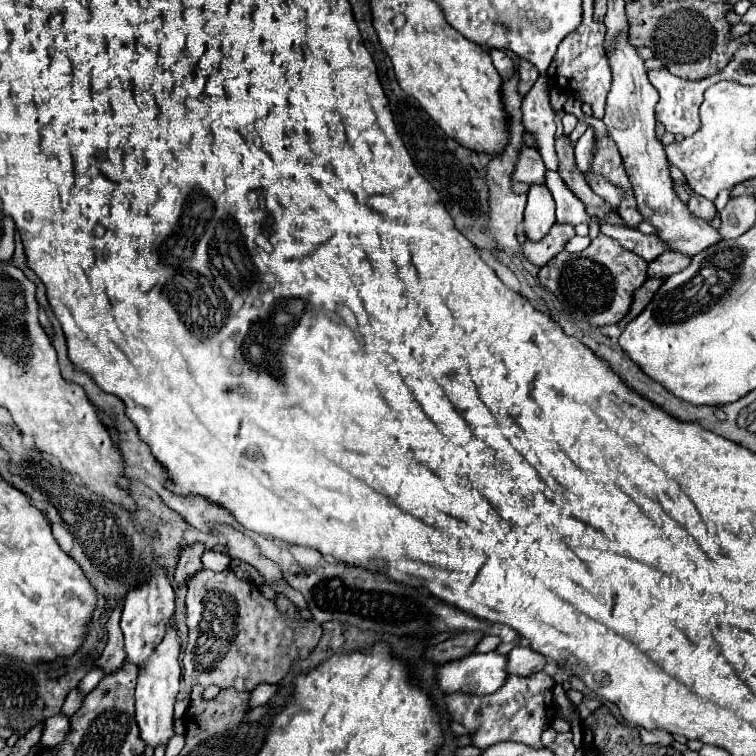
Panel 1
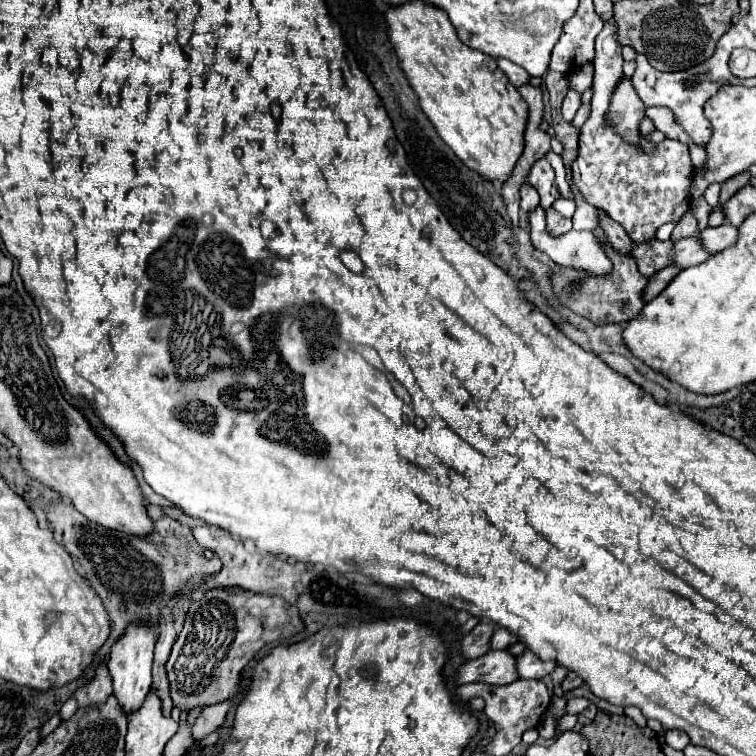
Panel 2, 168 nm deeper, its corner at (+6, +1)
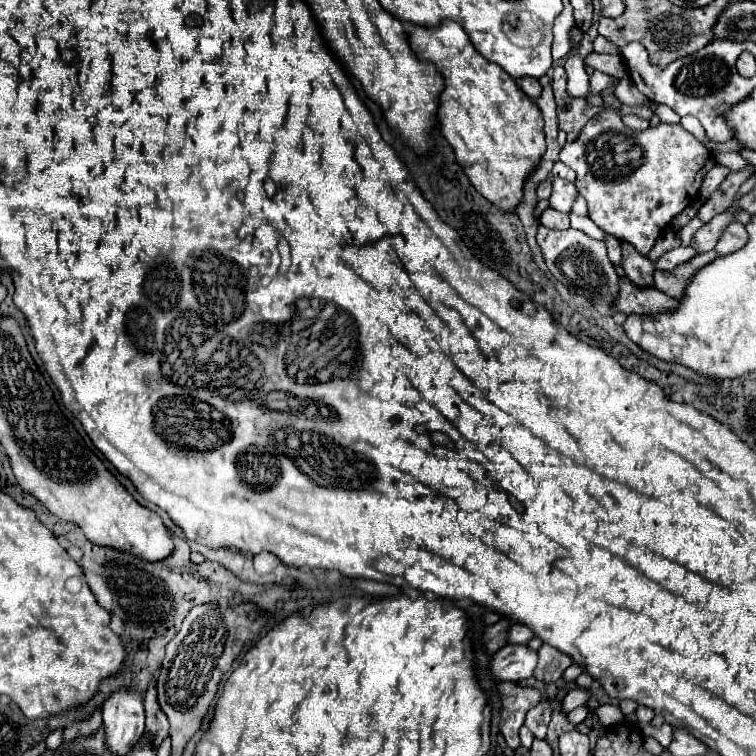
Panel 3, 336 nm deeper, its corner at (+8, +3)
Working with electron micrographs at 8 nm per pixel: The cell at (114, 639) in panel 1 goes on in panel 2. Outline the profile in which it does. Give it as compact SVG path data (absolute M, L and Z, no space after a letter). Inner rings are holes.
M100 665L96 671L94 681L90 681L86 687L78 689L74 699L78 701L78 709L80 707L92 707L92 705L100 705L106 703L106 699L112 693L112 681L110 681L110 673L106 669L106 665Z

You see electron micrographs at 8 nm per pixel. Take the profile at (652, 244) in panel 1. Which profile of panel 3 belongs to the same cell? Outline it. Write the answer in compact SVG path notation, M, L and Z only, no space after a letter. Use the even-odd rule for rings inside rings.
M676 247L676 249L666 251L662 257L658 257L654 265L656 265L656 269L666 269L668 271L668 269L674 269L676 265L692 259L694 255L696 255L696 251L692 247Z

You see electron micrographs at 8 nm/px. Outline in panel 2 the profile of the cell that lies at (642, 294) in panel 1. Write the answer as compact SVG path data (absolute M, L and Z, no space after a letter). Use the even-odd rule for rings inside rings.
M670 265L670 267L664 267L662 271L654 273L648 279L648 287L646 287L646 293L644 293L644 301L654 299L654 295L658 295L662 289L666 289L666 283L670 283L670 279L674 279L674 275L678 275L678 271L682 271L682 269Z

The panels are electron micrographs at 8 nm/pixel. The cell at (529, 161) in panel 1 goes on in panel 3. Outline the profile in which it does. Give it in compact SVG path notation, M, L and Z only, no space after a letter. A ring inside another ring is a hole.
M550 177L552 181L552 195L550 195L550 207L558 209L562 213L568 213L572 209L572 201L576 197L576 187L566 181L566 179L558 179L558 177Z

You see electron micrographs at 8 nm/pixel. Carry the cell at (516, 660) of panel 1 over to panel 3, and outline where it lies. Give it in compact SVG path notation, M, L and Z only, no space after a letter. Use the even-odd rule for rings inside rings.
M542 645L538 649L538 665L534 671L534 679L544 681L544 683L552 683L558 681L564 673L566 667L572 665L572 659L564 653L560 653L558 649L550 647L550 645Z

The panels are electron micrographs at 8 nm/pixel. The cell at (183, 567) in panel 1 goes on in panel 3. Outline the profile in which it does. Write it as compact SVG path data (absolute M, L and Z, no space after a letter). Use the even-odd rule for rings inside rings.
M152 679L148 683L148 691L144 695L144 709L146 709L146 731L152 731L156 735L156 747L158 747L162 743L162 739L168 735L170 723L168 723L168 717L158 703L156 679Z

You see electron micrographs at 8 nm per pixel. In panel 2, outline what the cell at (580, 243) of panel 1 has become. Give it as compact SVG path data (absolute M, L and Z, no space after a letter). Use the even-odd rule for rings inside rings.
M542 207L534 209L530 213L530 237L532 237L532 243L538 251L544 251L556 265L562 265L562 267L574 267L574 269L582 269L586 271L588 275L608 275L610 269L612 269L612 263L610 259L606 257L598 237L592 233L592 231L576 231L572 229L570 233L566 235L560 235L560 237L552 237L548 231L546 231L546 213Z

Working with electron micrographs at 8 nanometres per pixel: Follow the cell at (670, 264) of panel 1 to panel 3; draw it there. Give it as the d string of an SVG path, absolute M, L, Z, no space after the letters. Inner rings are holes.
M732 205L728 211L716 215L712 221L704 223L704 225L694 233L690 247L696 249L698 253L706 253L706 251L714 249L714 245L716 245L720 233L722 233L722 229L732 221L732 213L734 213L734 211L738 211L736 205Z

